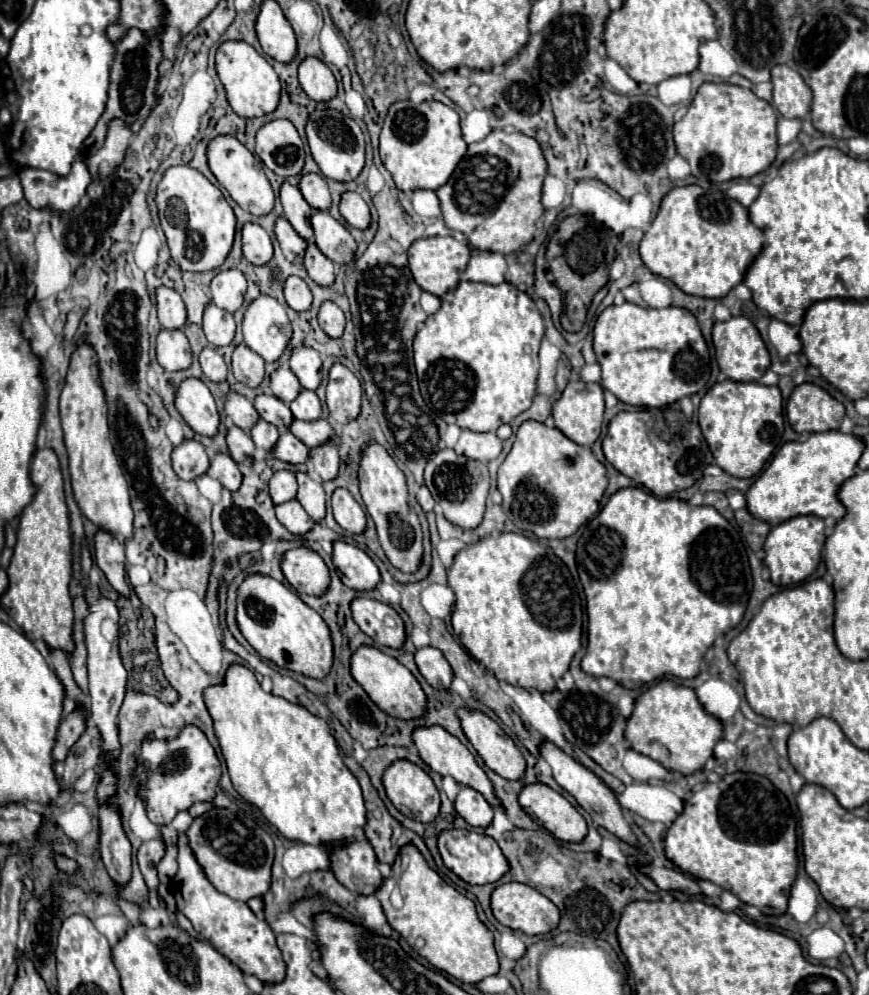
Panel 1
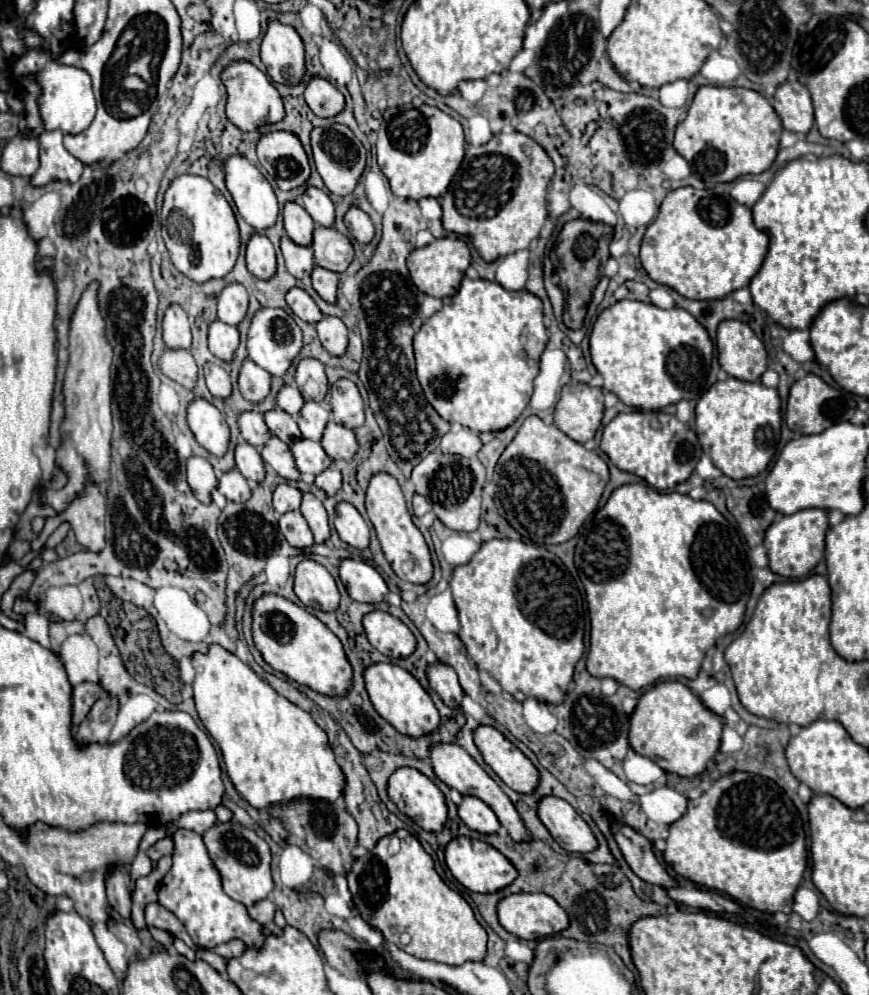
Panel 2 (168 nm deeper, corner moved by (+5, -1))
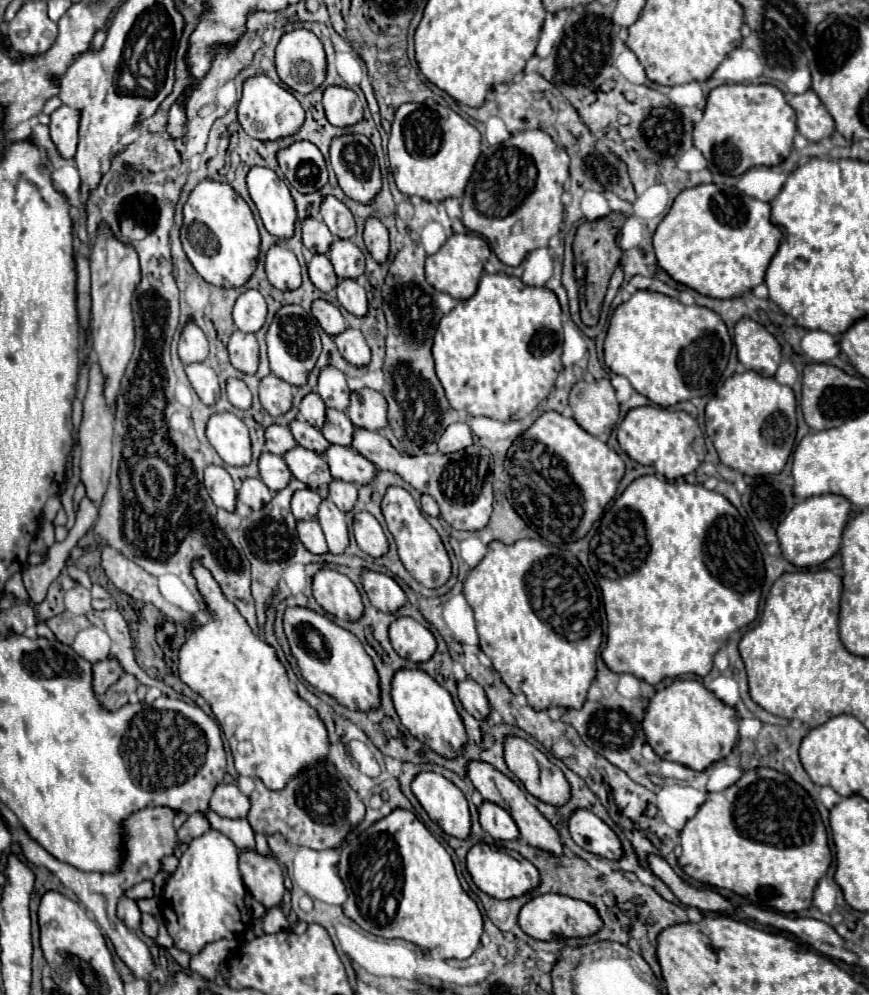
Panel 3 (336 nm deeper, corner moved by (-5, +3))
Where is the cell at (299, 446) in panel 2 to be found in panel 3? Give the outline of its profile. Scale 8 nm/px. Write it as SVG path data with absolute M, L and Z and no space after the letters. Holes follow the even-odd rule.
M330 446L324 452L324 458L336 480L356 482L360 486L366 486L368 482L372 482L372 478L376 478L376 466L368 462L362 454L356 454L356 450L352 448Z

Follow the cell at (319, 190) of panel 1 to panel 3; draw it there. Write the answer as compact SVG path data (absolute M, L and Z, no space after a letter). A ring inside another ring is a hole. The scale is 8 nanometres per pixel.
M326 196L320 206L320 218L330 228L330 232L338 238L352 240L356 234L356 224L352 212L334 196Z

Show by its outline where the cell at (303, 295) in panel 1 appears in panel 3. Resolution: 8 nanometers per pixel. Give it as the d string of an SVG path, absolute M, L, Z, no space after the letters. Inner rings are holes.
M314 300L312 302L312 314L314 318L320 322L320 326L324 328L324 332L328 332L330 336L336 336L340 332L346 330L346 322L344 316L340 314L340 310L324 300Z

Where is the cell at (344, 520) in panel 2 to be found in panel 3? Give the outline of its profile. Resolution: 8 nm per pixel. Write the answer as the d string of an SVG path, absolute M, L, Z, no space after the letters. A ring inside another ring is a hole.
M368 512L356 514L356 518L354 518L354 538L356 538L358 546L366 554L370 554L372 558L380 558L388 552L388 540L384 536L384 530L378 524L378 520Z

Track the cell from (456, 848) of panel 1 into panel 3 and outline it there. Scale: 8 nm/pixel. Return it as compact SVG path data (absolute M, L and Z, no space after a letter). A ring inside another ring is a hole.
M476 844L470 848L468 858L466 858L468 872L472 874L474 884L486 892L492 898L498 900L508 900L508 898L518 898L522 894L528 894L540 884L540 872L532 862L528 862L522 854L508 850L508 848L490 848L488 844Z

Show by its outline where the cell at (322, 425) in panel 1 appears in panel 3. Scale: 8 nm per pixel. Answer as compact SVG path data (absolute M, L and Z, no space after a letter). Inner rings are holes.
M356 430L352 448L358 450L364 458L374 462L380 470L388 470L398 474L404 482L416 488L422 494L430 494L438 506L440 516L454 528L454 530L482 530L492 514L492 454L484 446L470 446L452 454L422 454L410 456L398 452L388 438L380 432L370 430Z

